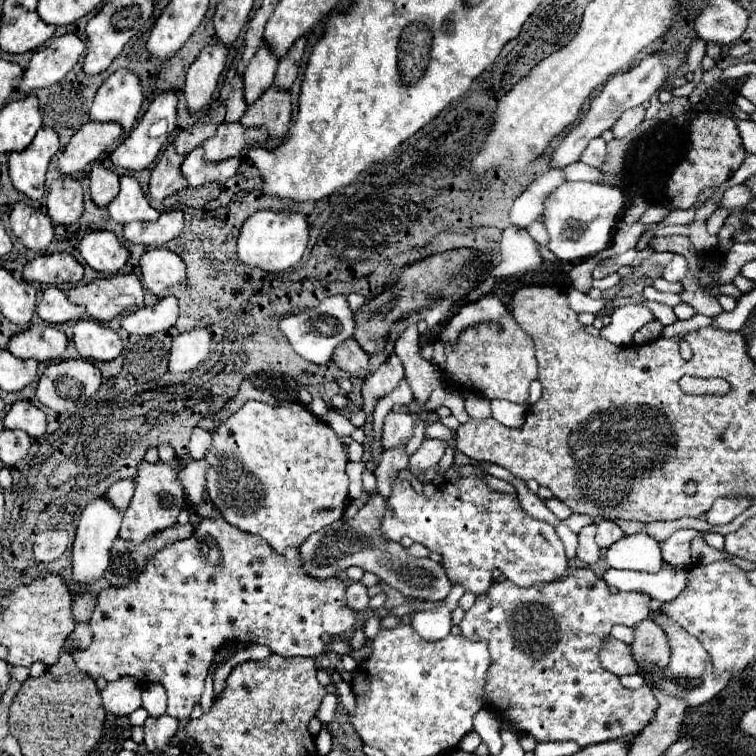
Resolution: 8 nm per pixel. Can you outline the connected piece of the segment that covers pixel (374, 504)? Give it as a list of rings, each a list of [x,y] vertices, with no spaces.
[[[376,492],[370,496],[370,500],[364,504],[364,508],[358,510],[358,514],[352,520],[338,520],[330,524],[330,528],[324,528],[322,532],[316,532],[300,546],[302,556],[302,570],[308,572],[316,580],[328,580],[332,576],[338,576],[342,570],[350,566],[360,566],[362,570],[374,572],[380,580],[384,580],[388,586],[396,588],[404,596],[428,600],[428,602],[440,602],[450,592],[450,582],[442,566],[430,558],[412,558],[404,552],[402,544],[388,542],[380,536],[378,524],[382,522],[386,510],[386,500]]]

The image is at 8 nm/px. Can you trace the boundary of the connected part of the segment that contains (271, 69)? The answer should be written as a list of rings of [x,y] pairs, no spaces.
[[[262,44],[242,76],[246,106],[254,104],[254,100],[258,100],[258,96],[262,96],[262,92],[266,92],[266,88],[270,88],[274,84],[276,64],[278,64],[278,60],[274,58],[274,54]]]

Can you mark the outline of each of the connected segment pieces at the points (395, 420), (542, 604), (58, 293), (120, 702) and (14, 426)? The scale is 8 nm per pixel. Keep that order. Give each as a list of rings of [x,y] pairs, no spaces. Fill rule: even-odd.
[[[390,412],[384,418],[384,434],[382,434],[382,446],[384,448],[398,448],[402,444],[408,444],[414,436],[416,418],[412,414],[396,414]]]
[[[576,568],[564,580],[552,584],[536,584],[520,588],[510,580],[494,582],[488,594],[478,596],[476,604],[460,622],[462,636],[470,640],[486,640],[490,648],[490,668],[486,678],[486,698],[502,722],[514,724],[518,732],[532,734],[536,742],[574,740],[580,746],[590,746],[606,740],[616,740],[628,734],[638,734],[654,718],[658,700],[648,686],[638,690],[624,688],[620,678],[608,672],[598,662],[598,650],[604,634],[614,624],[636,626],[648,616],[650,598],[642,592],[610,594],[606,582],[592,568]]]
[[[52,286],[44,290],[42,300],[36,306],[36,314],[48,324],[64,324],[84,318],[84,308],[72,304],[62,290]]]
[[[122,677],[102,690],[102,706],[108,714],[128,716],[142,706],[142,684],[133,677]]]
[[[28,400],[14,402],[4,416],[4,426],[10,430],[24,430],[30,438],[40,438],[46,432],[46,416]]]

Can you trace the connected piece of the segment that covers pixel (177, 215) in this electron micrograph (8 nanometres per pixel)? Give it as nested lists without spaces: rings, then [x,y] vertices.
[[[172,210],[168,214],[160,214],[156,222],[130,222],[124,226],[124,238],[134,244],[162,248],[170,240],[182,234],[184,214],[182,210]]]

